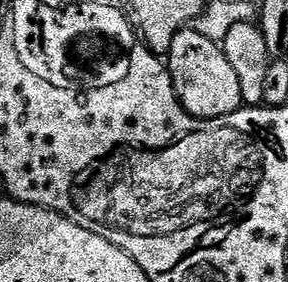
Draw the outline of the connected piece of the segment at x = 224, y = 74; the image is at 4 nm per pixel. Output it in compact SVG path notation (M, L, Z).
M192 28L179 30L172 40L168 69L178 101L192 116L219 118L236 112L243 105L240 80L236 80L236 71L228 64L228 56L224 56L221 45L208 40L208 36L200 36L200 32Z

